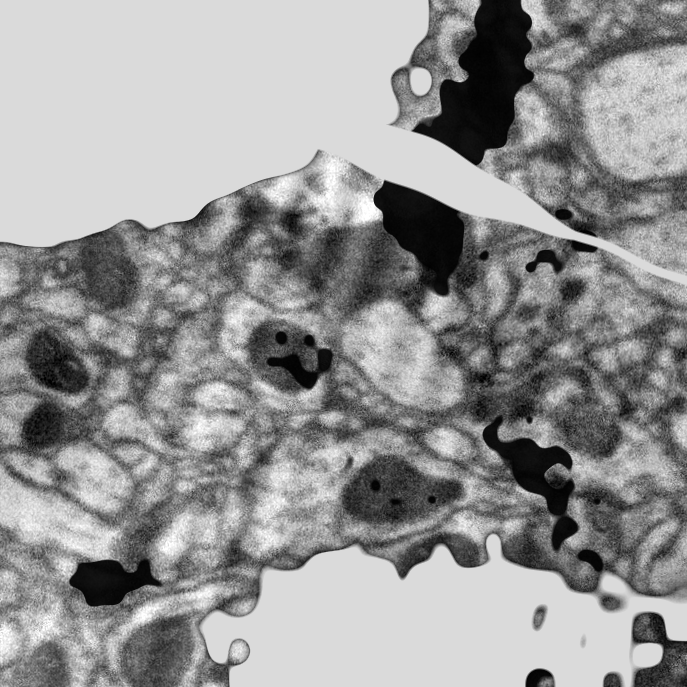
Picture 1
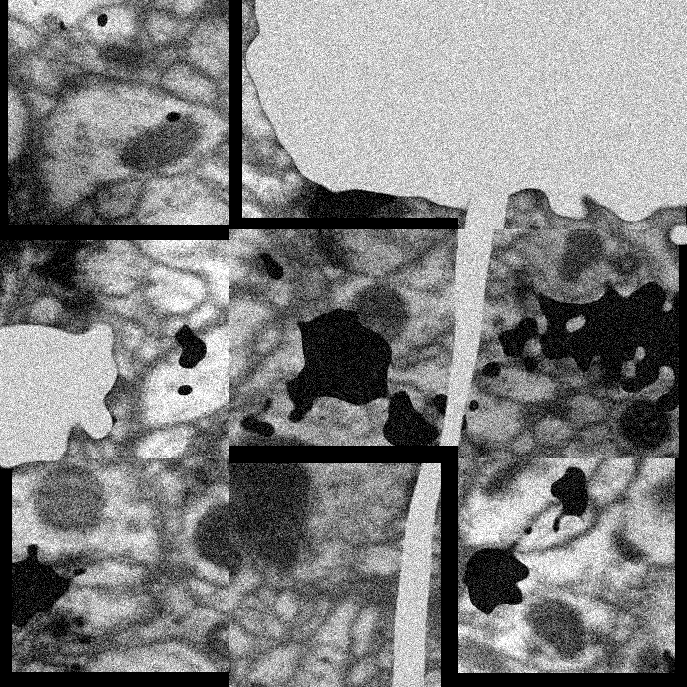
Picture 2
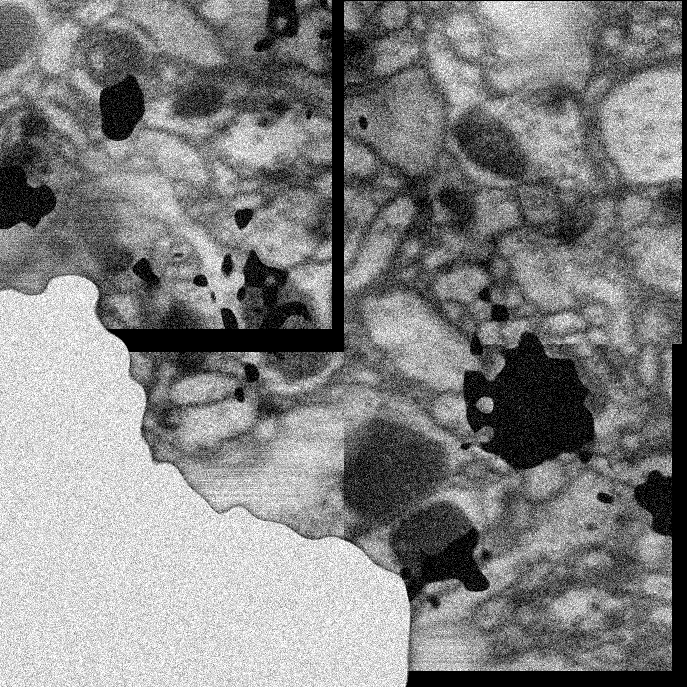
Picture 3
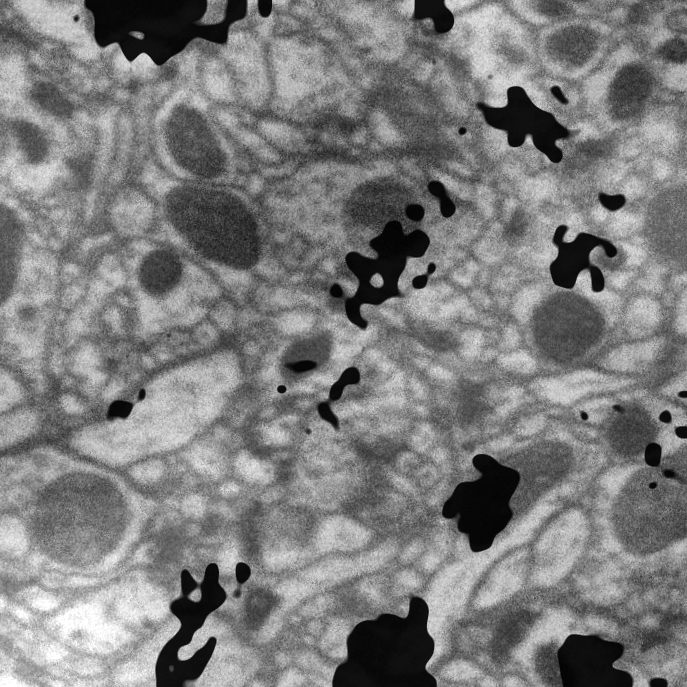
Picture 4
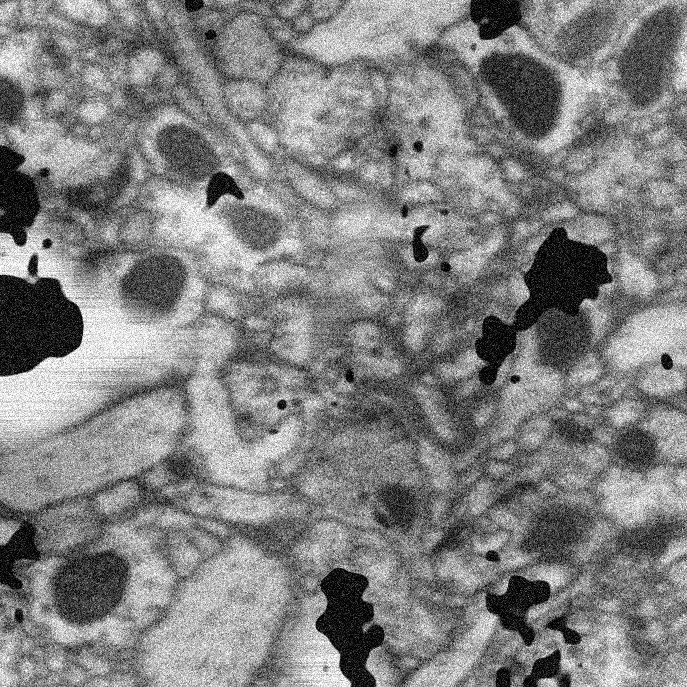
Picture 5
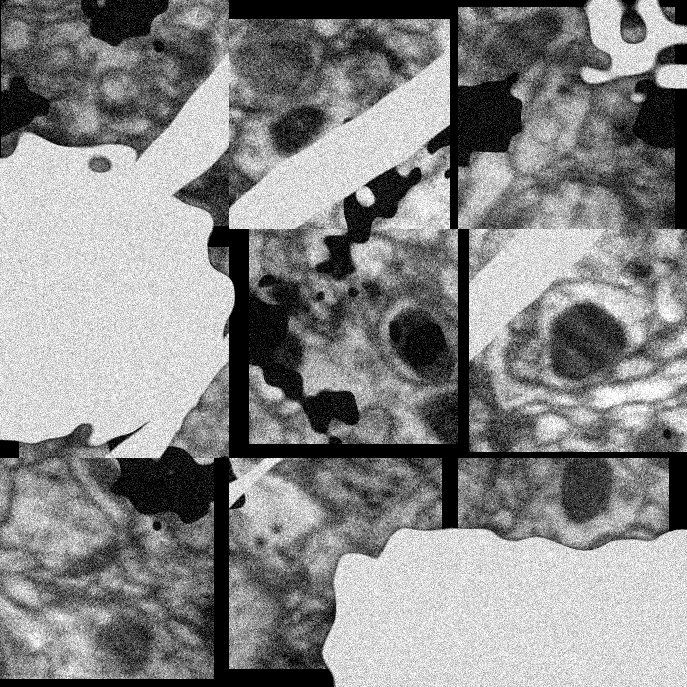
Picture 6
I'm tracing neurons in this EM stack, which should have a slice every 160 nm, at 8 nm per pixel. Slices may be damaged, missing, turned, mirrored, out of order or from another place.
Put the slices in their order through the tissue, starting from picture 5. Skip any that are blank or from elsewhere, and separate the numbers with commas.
5, 6, 4, 2, 3, 1

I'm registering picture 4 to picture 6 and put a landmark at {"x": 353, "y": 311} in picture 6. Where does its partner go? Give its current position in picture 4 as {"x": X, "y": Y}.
{"x": 118, "y": 112}

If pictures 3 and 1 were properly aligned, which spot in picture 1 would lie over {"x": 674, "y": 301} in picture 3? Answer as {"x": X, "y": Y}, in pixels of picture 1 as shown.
{"x": 679, "y": 304}

